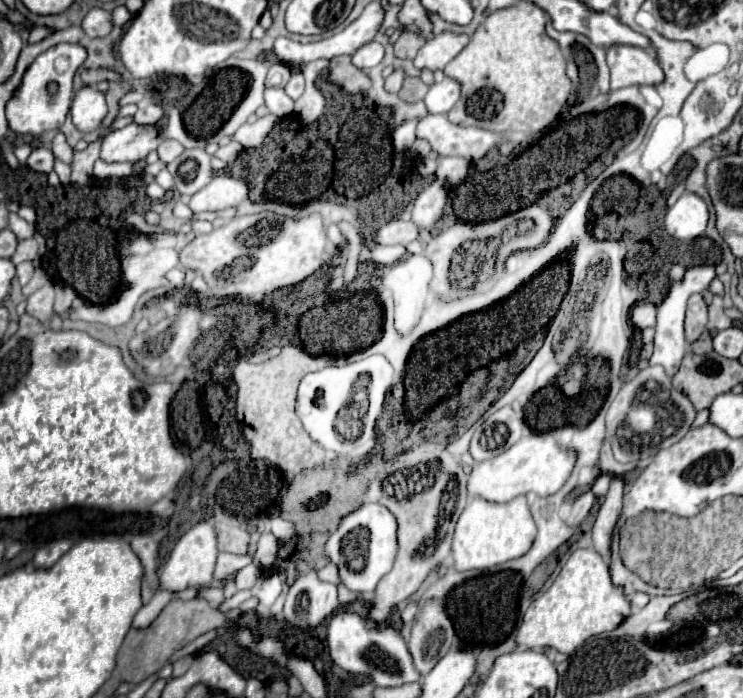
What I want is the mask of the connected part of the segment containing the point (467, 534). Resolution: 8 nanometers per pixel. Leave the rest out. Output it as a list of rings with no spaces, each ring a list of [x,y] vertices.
[[[518,496],[506,504],[488,502],[484,498],[472,498],[456,522],[454,542],[452,542],[454,568],[458,572],[488,570],[496,564],[520,558],[530,550],[534,536],[536,536],[536,526],[530,508],[526,504],[526,496]]]

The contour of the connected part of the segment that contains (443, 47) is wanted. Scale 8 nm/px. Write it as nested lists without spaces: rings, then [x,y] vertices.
[[[450,30],[440,32],[432,36],[414,58],[414,64],[418,68],[430,68],[430,70],[442,70],[468,42],[470,38],[466,34],[454,34]]]

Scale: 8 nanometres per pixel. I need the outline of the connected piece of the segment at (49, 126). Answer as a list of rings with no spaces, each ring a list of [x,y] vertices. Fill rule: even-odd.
[[[58,44],[42,52],[26,70],[18,94],[6,106],[6,118],[16,134],[42,134],[58,130],[70,110],[72,78],[78,66],[86,60],[86,48],[82,44]]]

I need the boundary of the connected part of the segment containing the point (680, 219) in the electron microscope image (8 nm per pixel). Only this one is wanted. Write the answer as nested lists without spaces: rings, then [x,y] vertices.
[[[684,192],[664,218],[666,232],[676,240],[696,240],[704,234],[710,220],[708,204],[694,192]]]

